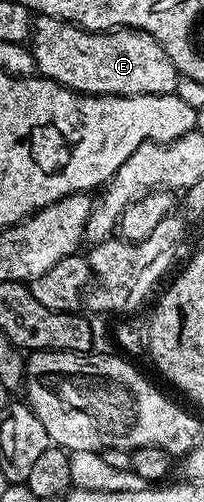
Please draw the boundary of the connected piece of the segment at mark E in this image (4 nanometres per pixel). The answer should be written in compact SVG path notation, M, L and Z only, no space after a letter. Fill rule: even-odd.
M36 16L29 38L31 54L35 56L35 68L38 76L47 77L78 93L91 93L95 97L132 97L133 95L165 95L176 92L181 75L175 64L165 55L162 45L153 39L153 35L141 33L137 29L116 29L109 33L89 33L62 21L56 17Z

